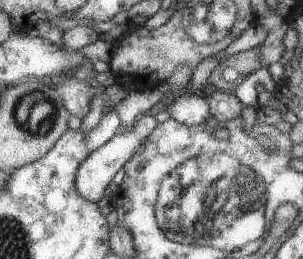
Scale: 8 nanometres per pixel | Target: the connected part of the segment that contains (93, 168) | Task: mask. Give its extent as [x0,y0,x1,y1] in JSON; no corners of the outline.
[76,111,160,202]

